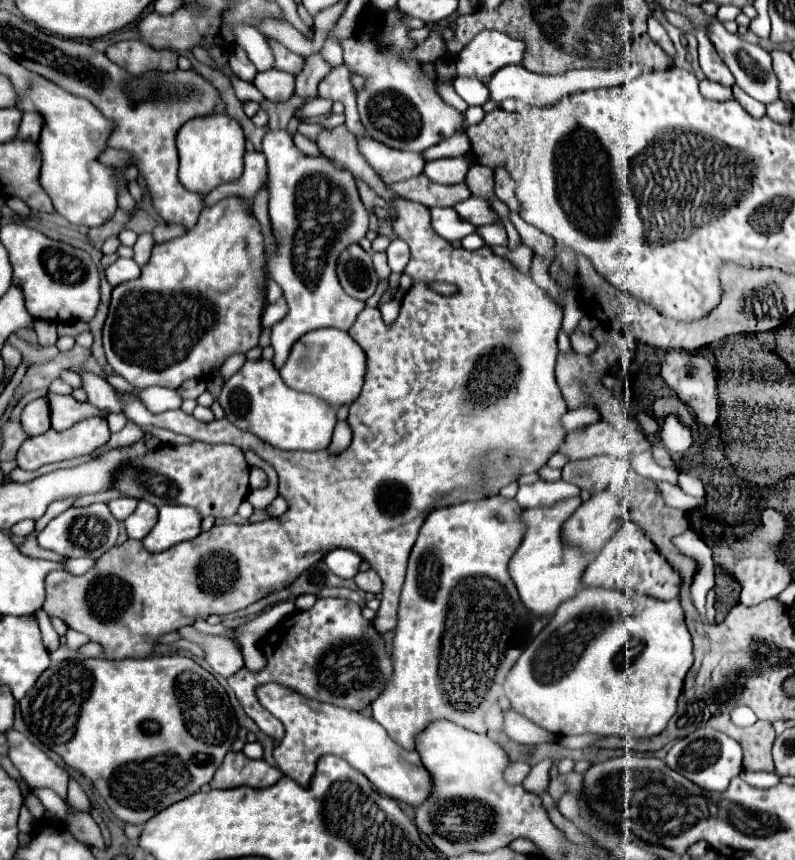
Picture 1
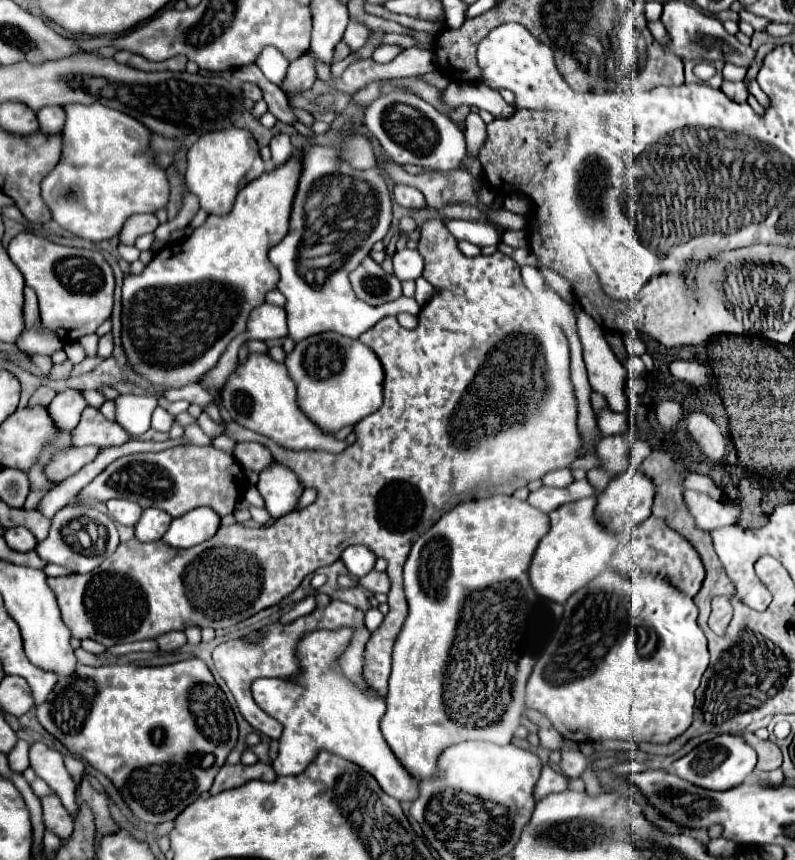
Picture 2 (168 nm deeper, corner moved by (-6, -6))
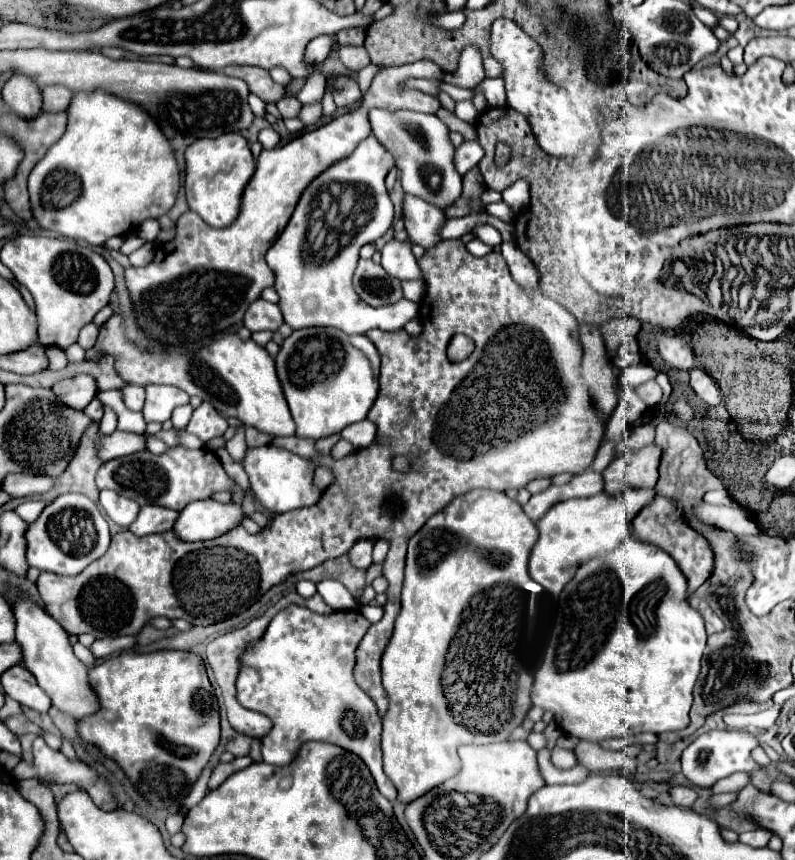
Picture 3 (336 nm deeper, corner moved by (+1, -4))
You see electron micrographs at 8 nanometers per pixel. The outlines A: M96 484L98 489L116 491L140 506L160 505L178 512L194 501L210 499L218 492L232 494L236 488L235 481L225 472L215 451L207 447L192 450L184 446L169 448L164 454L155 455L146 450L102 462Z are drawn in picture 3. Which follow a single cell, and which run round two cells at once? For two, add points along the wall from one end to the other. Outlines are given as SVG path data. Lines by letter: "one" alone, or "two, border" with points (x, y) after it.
A: one

